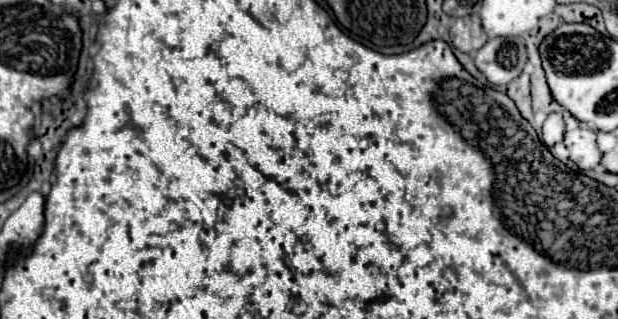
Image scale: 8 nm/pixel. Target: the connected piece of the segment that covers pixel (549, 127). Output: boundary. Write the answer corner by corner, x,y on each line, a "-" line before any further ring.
550,114
542,126
542,142
546,146
554,146
562,142
564,136
564,120
562,114

